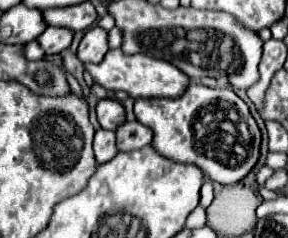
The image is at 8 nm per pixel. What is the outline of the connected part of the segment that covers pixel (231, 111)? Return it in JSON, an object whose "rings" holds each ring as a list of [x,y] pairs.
{"rings":[[[190,83],[186,91],[176,99],[136,99],[136,119],[154,131],[152,147],[174,161],[198,165],[212,181],[232,185],[248,175],[260,157],[260,129],[250,115],[248,105],[232,89],[210,89],[202,83]]]}

